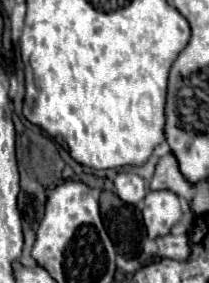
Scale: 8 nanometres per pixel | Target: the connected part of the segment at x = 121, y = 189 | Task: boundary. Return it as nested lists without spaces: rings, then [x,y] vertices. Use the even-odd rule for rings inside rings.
[[[119,173],[115,177],[115,193],[125,201],[125,203],[139,203],[145,197],[145,181],[135,175],[135,173]]]

